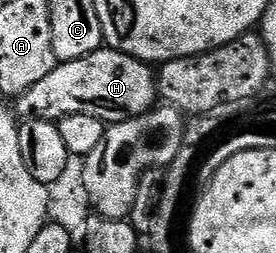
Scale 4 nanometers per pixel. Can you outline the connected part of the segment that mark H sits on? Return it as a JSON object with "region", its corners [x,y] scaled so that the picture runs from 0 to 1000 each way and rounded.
{"region":[[[373,186],[348,202],[333,202],[333,217],[304,217],[304,233],[261,233],[257,241],[228,241],[199,253],[196,273],[188,281],[174,281],[174,296],[159,296],[159,312],[145,312],[145,328],[130,328],[116,344],[101,344],[101,360],[94,368],[80,368],[65,387],[58,387],[58,415],[65,415],[65,431],[58,423],[58,447],[69,466],[105,470],[116,478],[192,478],[203,486],[217,466],[243,462],[246,455],[348,455],[348,470],[362,470],[388,486],[409,486],[420,478],[460,478],[482,462],[504,462],[507,455],[543,443],[547,431],[562,427],[572,395],[576,375],[565,289],[562,277],[533,253],[533,245],[493,233],[460,209],[438,209],[428,194]]]}

